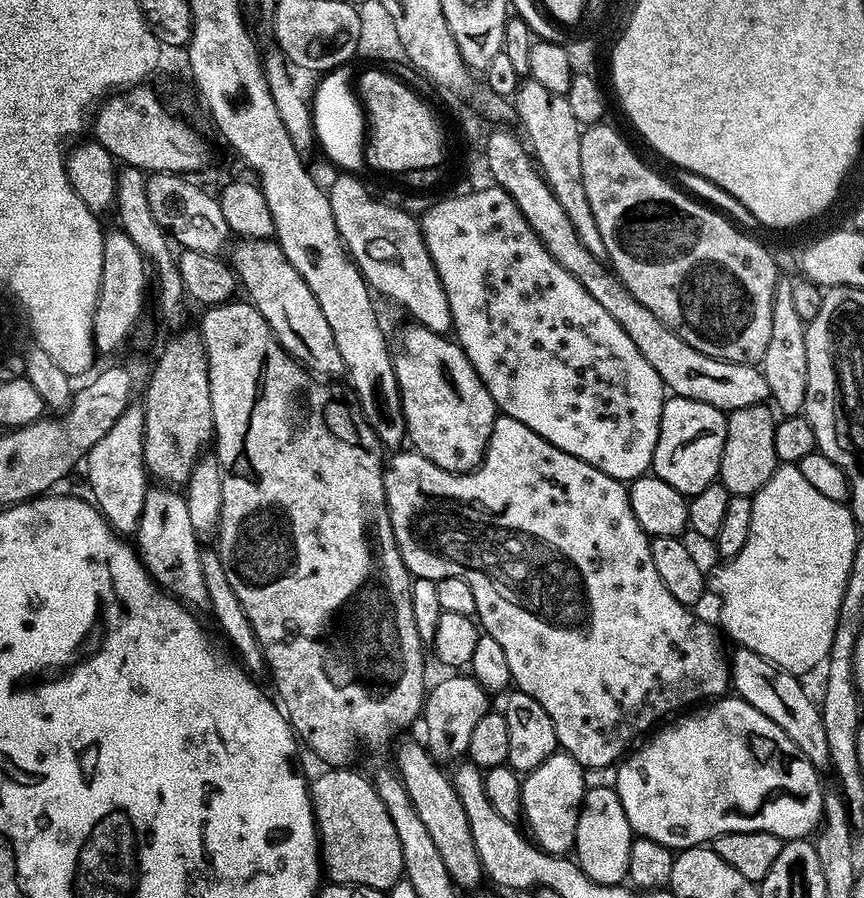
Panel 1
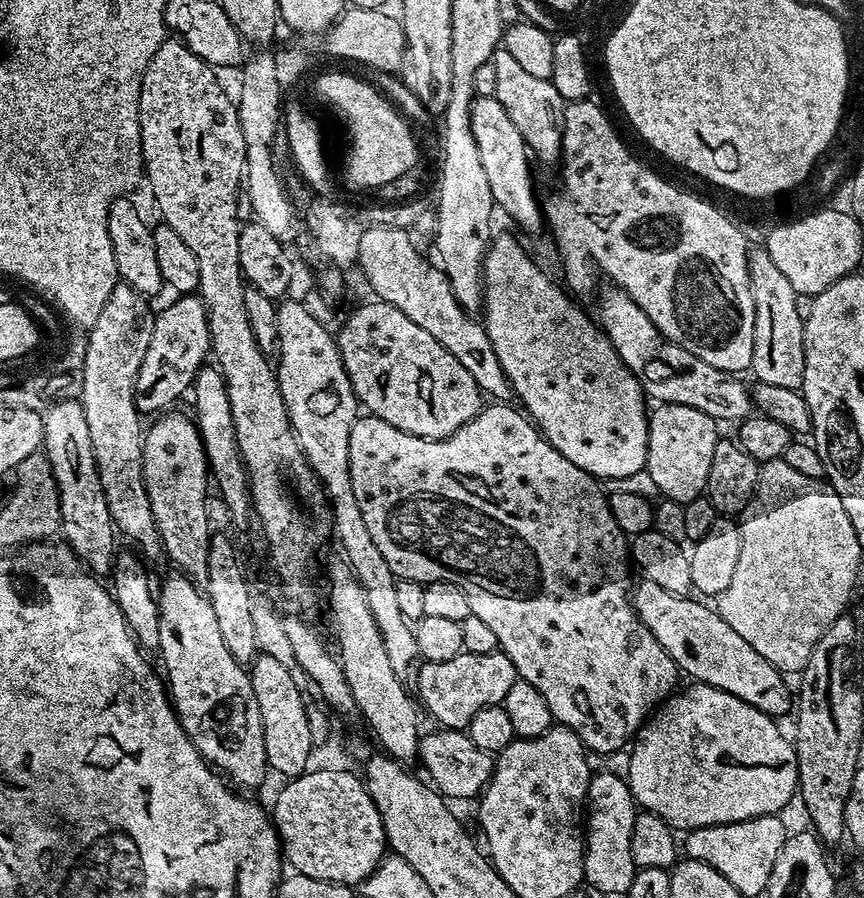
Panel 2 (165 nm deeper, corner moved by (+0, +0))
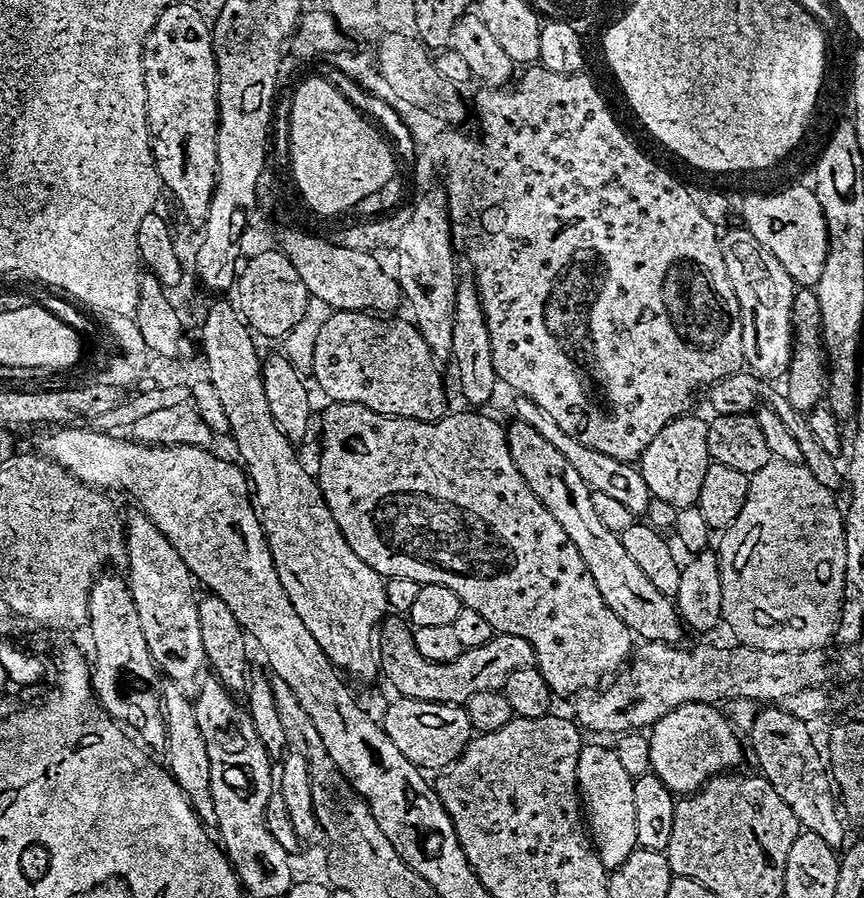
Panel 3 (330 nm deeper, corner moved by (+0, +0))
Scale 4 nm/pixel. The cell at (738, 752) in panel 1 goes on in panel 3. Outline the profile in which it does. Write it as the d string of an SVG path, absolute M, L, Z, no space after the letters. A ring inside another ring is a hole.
M690 702L670 710L651 726L648 737L648 767L673 794L698 791L706 781L736 770L743 758L738 732L728 716L714 704Z

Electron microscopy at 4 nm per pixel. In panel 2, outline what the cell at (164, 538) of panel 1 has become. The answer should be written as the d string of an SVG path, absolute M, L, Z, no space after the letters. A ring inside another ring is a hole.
M175 575L166 577L164 585L158 588L158 655L164 659L166 691L181 726L213 769L223 773L233 785L256 788L264 775L269 774L270 767L263 740L262 714L251 678L245 665L239 664L226 647L207 595L190 577Z

